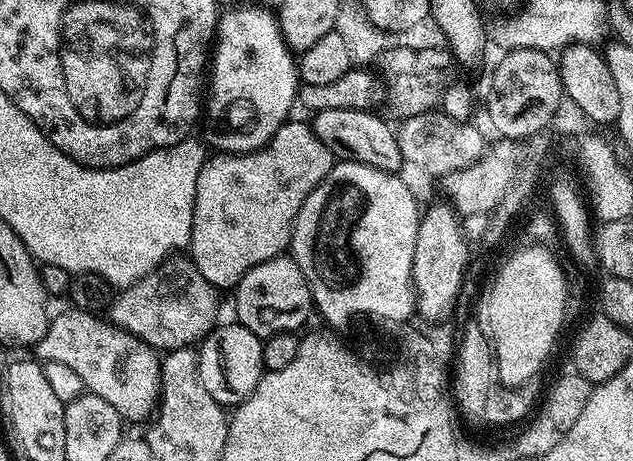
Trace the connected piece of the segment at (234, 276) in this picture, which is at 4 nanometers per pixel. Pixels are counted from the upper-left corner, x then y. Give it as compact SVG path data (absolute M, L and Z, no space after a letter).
M288 119L283 122L280 129L267 140L267 144L260 149L255 149L252 153L220 153L208 156L207 162L201 167L201 175L197 175L197 199L193 207L193 227L191 228L191 243L189 246L189 260L191 264L205 275L208 283L215 286L216 290L230 290L238 285L239 280L253 267L265 263L269 259L280 256L291 244L291 228L295 226L295 217L299 214L299 208L305 203L307 196L318 187L329 175L329 171L337 164L337 158L317 139L314 128L303 121Z

